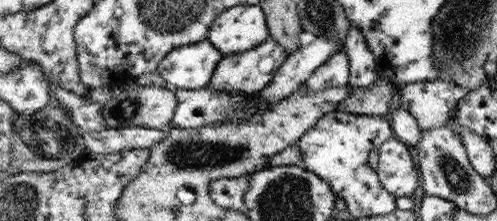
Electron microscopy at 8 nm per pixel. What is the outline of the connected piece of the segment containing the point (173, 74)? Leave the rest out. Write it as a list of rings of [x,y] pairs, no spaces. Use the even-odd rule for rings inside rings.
[[[203,41],[177,48],[164,60],[159,73],[173,88],[198,90],[211,82],[224,58],[215,45]]]

